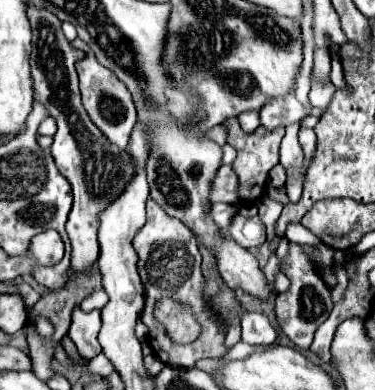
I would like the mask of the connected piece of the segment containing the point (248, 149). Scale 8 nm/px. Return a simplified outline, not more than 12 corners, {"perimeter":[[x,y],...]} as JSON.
{"perimeter":[[237,118],[227,142],[237,150],[233,168],[241,200],[263,196],[267,174],[279,162],[285,130],[245,134]]}

